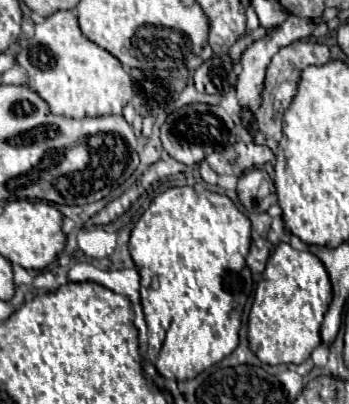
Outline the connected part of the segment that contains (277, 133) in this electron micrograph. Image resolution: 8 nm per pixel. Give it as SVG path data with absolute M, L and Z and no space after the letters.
M293 41L291 45L279 49L279 53L273 57L273 61L267 67L267 77L265 77L265 93L263 93L263 105L261 109L255 113L257 119L257 131L255 131L255 139L261 141L263 145L269 145L271 149L277 149L277 141L281 139L281 121L283 121L283 113L289 107L291 99L295 97L295 87L299 83L299 75L305 67L309 65L323 65L327 63L329 57L329 49L327 45L321 43L313 43L313 41Z

